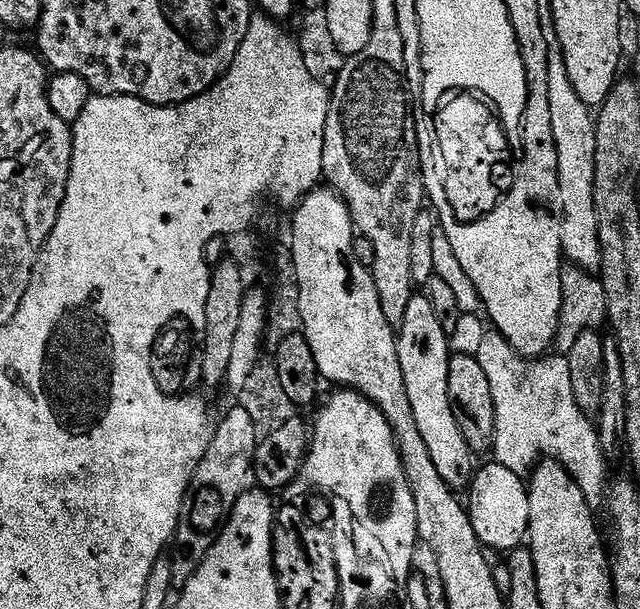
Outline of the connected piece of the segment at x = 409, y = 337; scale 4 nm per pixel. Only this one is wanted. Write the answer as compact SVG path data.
M413 294L410 298L410 306L406 306L406 318L402 318L398 325L396 349L398 362L402 366L402 378L406 378L406 394L410 394L410 407L414 410L414 419L418 421L418 431L422 433L426 447L430 450L430 458L438 474L442 474L442 482L454 490L467 489L474 475L474 453L466 438L462 438L458 418L454 418L454 410L450 406L449 335L438 322L434 306L428 301L427 295Z

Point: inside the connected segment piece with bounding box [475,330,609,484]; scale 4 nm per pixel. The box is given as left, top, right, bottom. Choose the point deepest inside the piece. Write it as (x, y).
(533, 408)

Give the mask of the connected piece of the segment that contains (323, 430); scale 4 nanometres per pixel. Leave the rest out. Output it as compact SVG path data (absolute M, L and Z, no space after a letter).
M333 392L336 393L321 406L316 425L311 425L308 457L304 459L299 479L345 495L360 516L360 548L368 548L368 554L371 549L372 556L378 560L388 558L388 552L396 548L396 556L392 556L396 560L396 578L407 583L418 545L416 503L392 427L382 410L363 392Z

